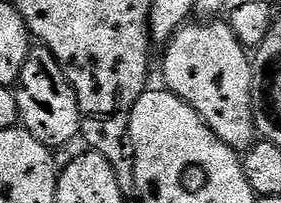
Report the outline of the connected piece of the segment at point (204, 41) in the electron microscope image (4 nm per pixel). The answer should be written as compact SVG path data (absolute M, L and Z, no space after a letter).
M191 22L180 27L166 45L167 53L163 56L163 76L167 79L166 87L182 98L213 130L221 142L236 150L246 150L255 143L255 115L251 113L251 62L248 49L241 46L237 34L233 34L230 23Z

